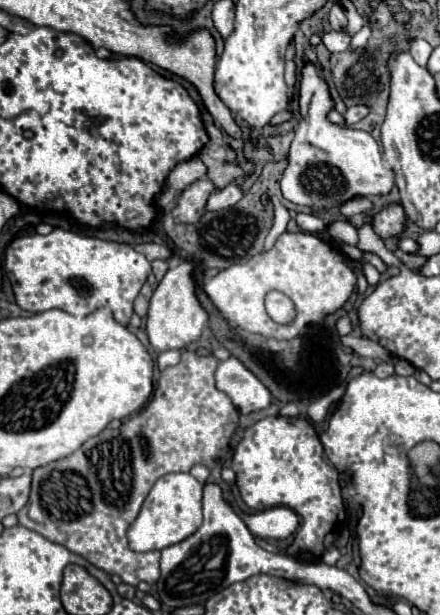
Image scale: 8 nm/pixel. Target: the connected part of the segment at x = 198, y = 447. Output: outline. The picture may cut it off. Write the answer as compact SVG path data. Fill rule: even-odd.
M181 359L179 365L167 367L159 375L157 387L147 405L137 415L123 421L119 429L103 429L75 453L43 465L31 473L31 497L25 515L17 515L19 523L41 533L49 541L67 547L71 553L81 555L105 573L119 575L127 585L137 587L139 581L155 583L159 579L159 551L135 553L129 549L127 529L131 521L137 517L147 493L159 477L173 471L189 471L197 463L203 463L211 469L221 459L225 459L237 423L239 411L235 419L235 405L223 391L215 387L215 359Z

